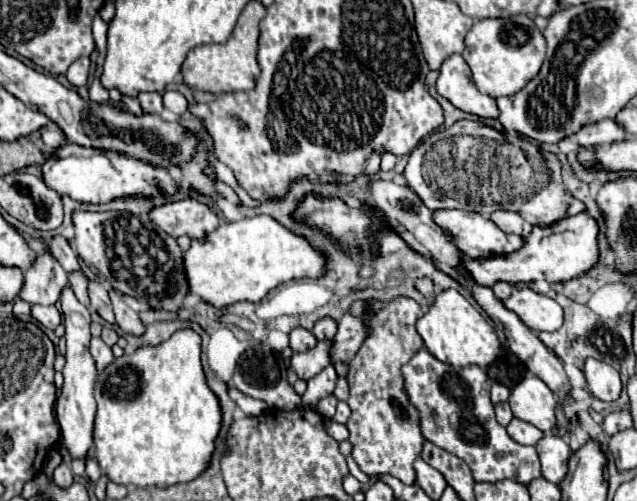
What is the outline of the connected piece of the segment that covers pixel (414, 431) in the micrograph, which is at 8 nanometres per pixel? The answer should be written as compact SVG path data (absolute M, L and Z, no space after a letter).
M411 298L383 300L355 300L349 308L353 316L365 320L369 336L365 338L357 356L349 362L349 408L351 418L347 422L349 442L353 444L353 460L367 476L395 476L403 484L415 484L413 462L423 450L423 434L419 424L419 410L409 402L405 392L405 378L401 374L403 364L423 348L423 340L415 330L415 322L423 316L421 306Z

